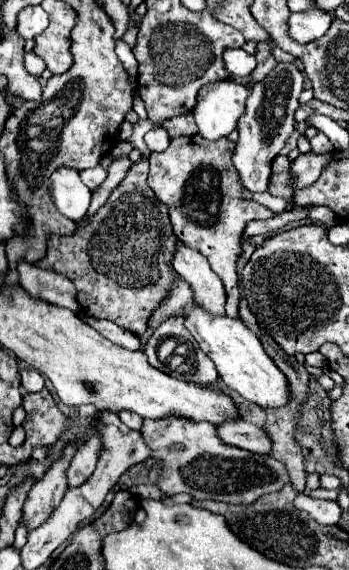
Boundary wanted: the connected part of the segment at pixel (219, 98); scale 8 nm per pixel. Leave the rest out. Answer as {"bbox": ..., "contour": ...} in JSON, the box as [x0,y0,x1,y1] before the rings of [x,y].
{"bbox":[192,80,250,140],"contour":[[[220,80],[200,88],[198,102],[192,110],[198,134],[204,140],[218,140],[236,130],[244,102],[250,90],[234,80]]]}

